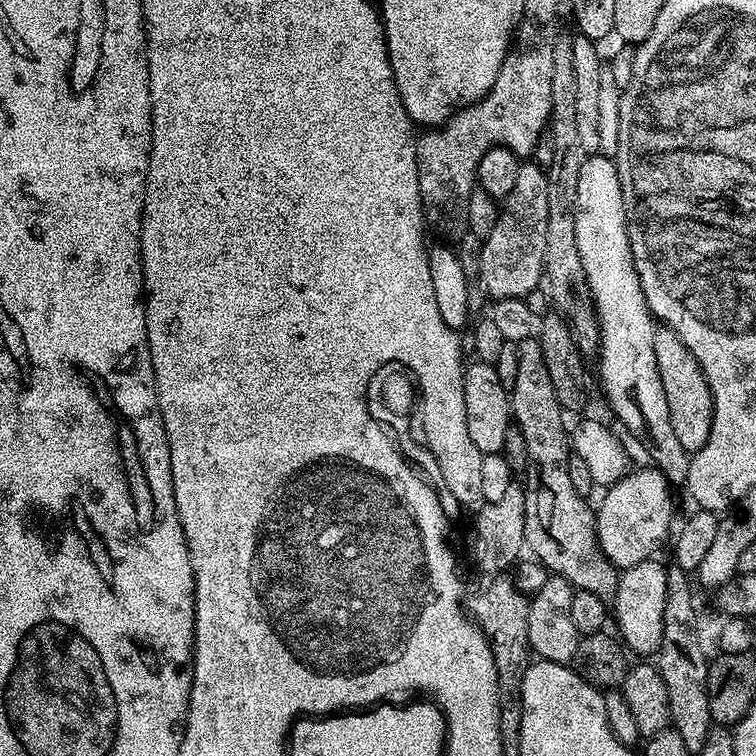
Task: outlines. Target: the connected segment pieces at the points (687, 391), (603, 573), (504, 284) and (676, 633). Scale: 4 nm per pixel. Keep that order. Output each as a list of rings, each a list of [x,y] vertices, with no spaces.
[[[657,327],[654,334],[654,352],[674,434],[689,454],[697,452],[706,444],[713,424],[713,396],[710,394],[704,371],[686,342],[682,342],[682,338],[678,338],[678,334],[674,334],[674,330],[669,328]]]
[[[529,338],[519,341],[518,343],[518,379],[515,380],[514,386],[510,390],[512,398],[512,419],[514,421],[514,427],[518,430],[522,430],[522,438],[526,438],[526,450],[528,451],[528,471],[526,473],[526,491],[524,497],[526,498],[526,534],[524,535],[524,543],[527,551],[531,553],[533,557],[539,563],[543,564],[548,569],[549,573],[566,578],[571,582],[573,589],[576,590],[590,590],[594,594],[603,596],[605,598],[615,597],[616,587],[620,581],[620,572],[615,566],[610,563],[606,557],[604,557],[604,551],[600,549],[600,545],[596,542],[596,514],[593,505],[588,505],[589,501],[578,494],[578,490],[574,490],[574,486],[570,483],[570,470],[568,469],[568,458],[570,455],[570,428],[569,425],[564,425],[564,419],[566,419],[566,413],[563,408],[560,407],[558,402],[558,394],[554,394],[554,382],[550,382],[550,370],[546,370],[546,358],[542,355],[542,346],[539,339]]]
[[[535,162],[521,163],[515,178],[513,190],[503,199],[498,222],[494,222],[494,230],[485,238],[480,247],[480,284],[492,295],[493,301],[506,298],[519,300],[531,297],[536,287],[541,287],[544,274],[544,255],[546,254],[546,217],[548,216],[548,173]]]
[[[680,567],[668,568],[666,582],[666,610],[662,614],[664,629],[662,630],[662,646],[658,653],[658,667],[662,674],[662,682],[668,687],[670,698],[670,724],[678,734],[682,734],[682,742],[686,742],[686,750],[694,754],[706,746],[706,738],[714,726],[711,718],[710,702],[707,692],[707,674],[710,656],[704,653],[700,645],[700,636],[692,629],[696,620],[696,600],[692,597],[692,584],[689,573]]]

